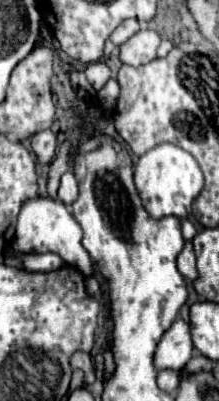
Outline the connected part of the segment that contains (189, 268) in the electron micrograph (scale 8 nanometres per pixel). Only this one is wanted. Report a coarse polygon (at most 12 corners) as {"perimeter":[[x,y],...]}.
{"perimeter":[[185,242],[177,266],[185,278],[199,278],[191,242]]}

